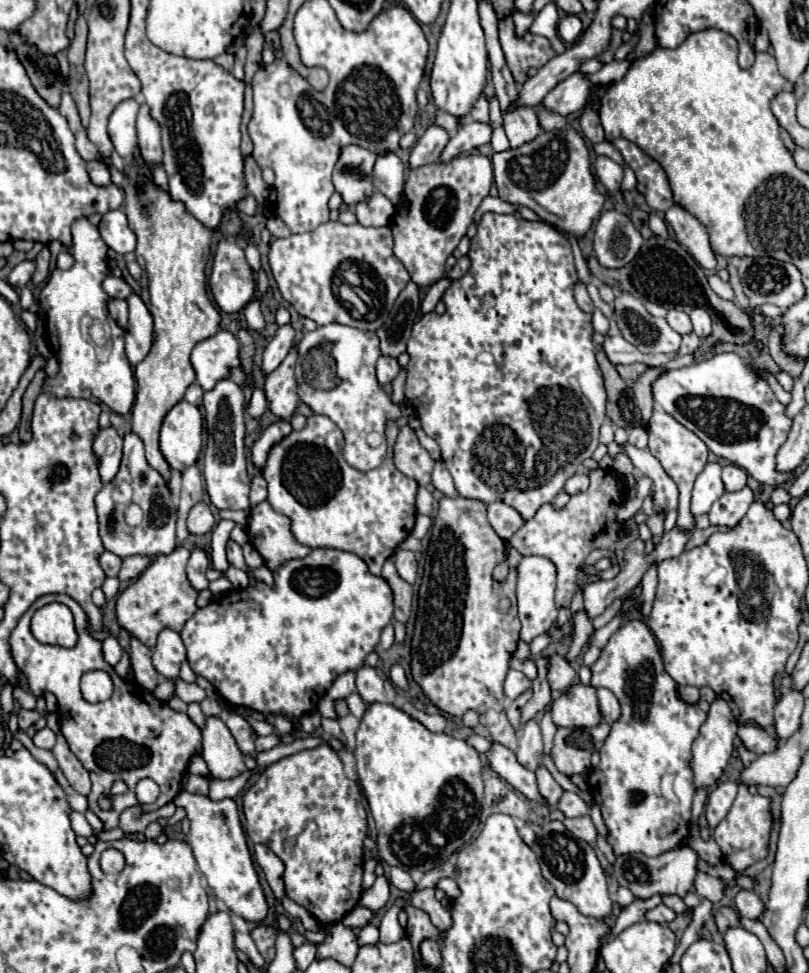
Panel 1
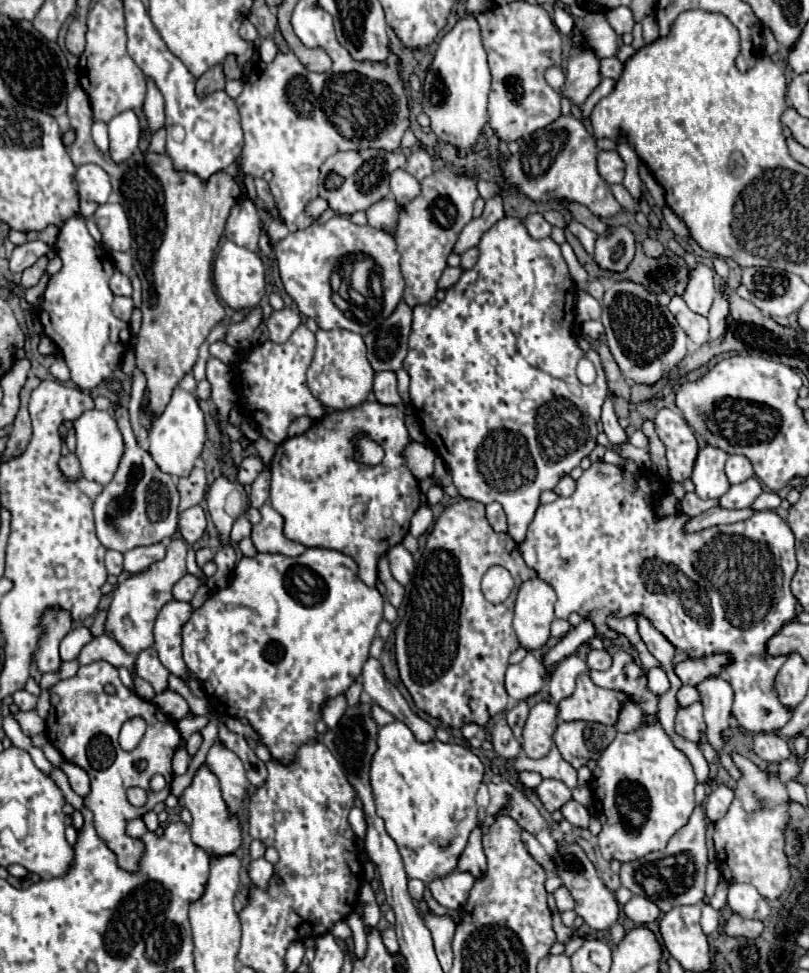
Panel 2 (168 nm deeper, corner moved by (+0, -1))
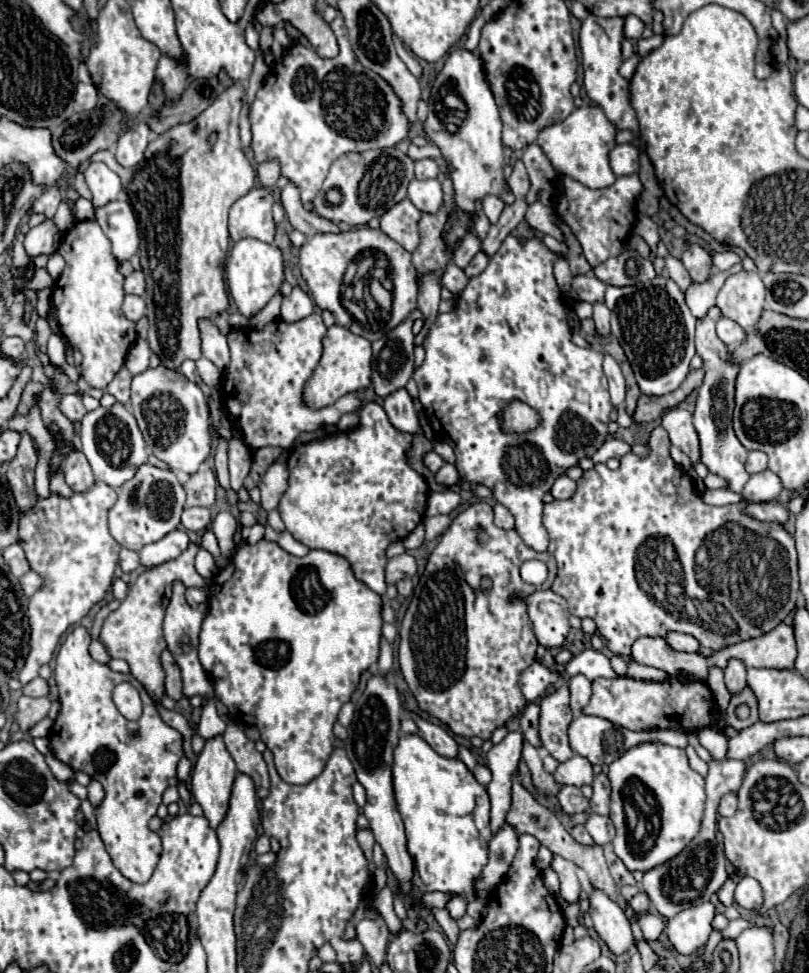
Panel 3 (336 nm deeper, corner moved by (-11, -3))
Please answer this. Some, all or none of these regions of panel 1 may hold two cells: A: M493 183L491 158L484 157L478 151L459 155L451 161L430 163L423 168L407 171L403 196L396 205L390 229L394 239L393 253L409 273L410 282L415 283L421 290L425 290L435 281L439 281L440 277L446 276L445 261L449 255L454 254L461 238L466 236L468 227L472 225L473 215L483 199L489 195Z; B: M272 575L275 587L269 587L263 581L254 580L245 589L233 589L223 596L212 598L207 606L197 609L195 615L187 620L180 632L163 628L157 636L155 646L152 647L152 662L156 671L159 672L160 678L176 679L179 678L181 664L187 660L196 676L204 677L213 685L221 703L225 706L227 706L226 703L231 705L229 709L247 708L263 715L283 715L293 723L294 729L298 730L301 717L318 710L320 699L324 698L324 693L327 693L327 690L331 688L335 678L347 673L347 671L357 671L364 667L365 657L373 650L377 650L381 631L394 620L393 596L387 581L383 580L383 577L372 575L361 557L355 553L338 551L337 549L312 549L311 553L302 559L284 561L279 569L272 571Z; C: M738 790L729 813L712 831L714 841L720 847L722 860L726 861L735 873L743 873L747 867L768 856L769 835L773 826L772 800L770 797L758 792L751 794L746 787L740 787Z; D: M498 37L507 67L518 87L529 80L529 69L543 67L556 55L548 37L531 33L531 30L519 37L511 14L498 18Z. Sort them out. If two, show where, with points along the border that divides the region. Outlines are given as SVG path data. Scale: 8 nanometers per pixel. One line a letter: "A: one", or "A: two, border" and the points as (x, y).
A: one
B: two, border (180, 632), (179, 636), (185, 647), (186, 659)
C: one
D: one

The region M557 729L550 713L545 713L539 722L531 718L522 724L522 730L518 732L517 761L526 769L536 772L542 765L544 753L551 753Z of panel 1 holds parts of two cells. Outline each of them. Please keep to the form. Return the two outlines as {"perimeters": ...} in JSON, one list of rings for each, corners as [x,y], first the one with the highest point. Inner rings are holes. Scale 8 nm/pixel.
{"perimeters":[[[[545,713],[540,719],[540,728],[542,728],[542,741],[544,744],[544,753],[550,755],[553,748],[554,736],[558,729],[552,721],[552,715]]],[[[531,718],[522,724],[522,730],[518,732],[517,761],[533,772],[542,765],[544,744],[542,741],[542,728],[537,719]]]]}

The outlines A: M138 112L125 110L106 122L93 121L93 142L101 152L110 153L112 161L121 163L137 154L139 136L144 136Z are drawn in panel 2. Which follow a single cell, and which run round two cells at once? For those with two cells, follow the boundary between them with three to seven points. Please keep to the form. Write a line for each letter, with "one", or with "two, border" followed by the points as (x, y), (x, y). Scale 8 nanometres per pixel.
A: two, border (108, 123), (108, 137), (109, 151)

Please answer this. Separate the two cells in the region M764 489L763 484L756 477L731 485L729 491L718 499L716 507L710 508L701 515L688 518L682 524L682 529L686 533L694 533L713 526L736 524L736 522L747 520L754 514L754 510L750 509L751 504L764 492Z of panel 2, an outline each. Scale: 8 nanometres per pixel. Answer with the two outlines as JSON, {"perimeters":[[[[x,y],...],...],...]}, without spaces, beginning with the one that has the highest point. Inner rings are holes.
{"perimeters":[[[[751,477],[745,482],[731,485],[729,491],[718,499],[720,508],[741,510],[750,508],[757,496],[764,492],[764,486],[756,477]]],[[[717,505],[707,510],[707,512],[703,512],[701,515],[688,518],[688,520],[682,524],[682,529],[686,531],[686,533],[700,532],[713,526],[742,522],[742,520],[747,520],[752,514],[754,514],[754,510],[750,508],[729,510],[720,508],[719,505]]]]}

